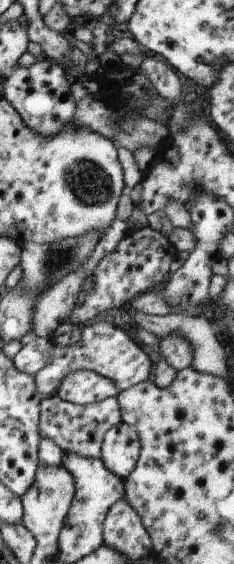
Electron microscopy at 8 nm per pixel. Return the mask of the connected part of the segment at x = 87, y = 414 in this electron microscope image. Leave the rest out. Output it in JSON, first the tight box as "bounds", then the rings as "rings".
{"bounds":[40,394,122,458],"rings":[[[57,394],[40,402],[40,439],[50,438],[63,452],[72,452],[82,458],[101,458],[103,438],[109,428],[122,422],[121,410],[116,396],[97,403],[80,405],[62,400]]]}

